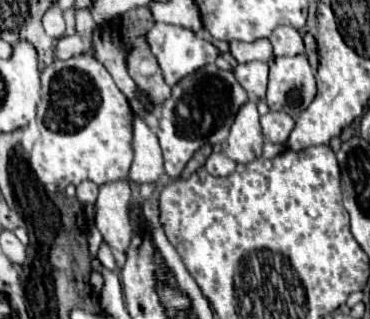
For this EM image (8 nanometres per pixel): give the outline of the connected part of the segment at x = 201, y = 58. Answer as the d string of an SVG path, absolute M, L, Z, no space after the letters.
M167 25L167 37L155 37L155 59L163 71L163 79L169 87L177 85L183 77L191 75L199 67L215 63L219 49L205 39L199 39L191 29Z

